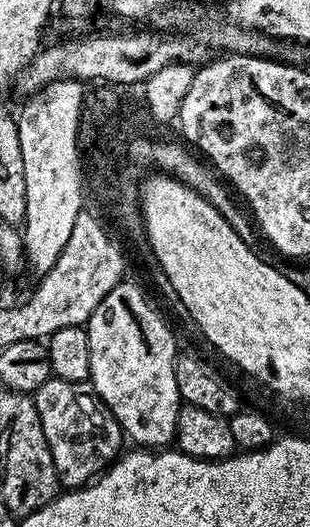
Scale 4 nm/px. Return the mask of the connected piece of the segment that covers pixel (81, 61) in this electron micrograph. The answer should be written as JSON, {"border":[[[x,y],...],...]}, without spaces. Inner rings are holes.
{"border":[[[119,32],[113,36],[87,36],[76,44],[55,44],[52,48],[44,47],[24,68],[17,81],[17,88],[26,94],[34,94],[46,84],[64,78],[74,78],[80,82],[87,80],[108,80],[111,84],[142,85],[150,76],[157,74],[157,70],[164,69],[170,64],[189,64],[199,66],[208,59],[209,51],[206,43],[194,40],[191,36],[134,36],[131,32]]]}

